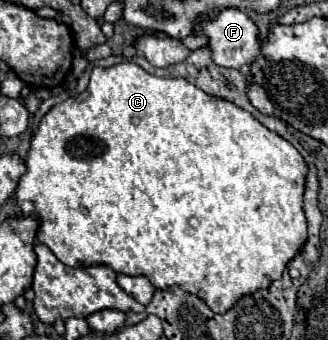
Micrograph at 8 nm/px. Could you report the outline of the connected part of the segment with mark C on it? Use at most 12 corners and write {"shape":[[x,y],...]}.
{"shape":[[94,67],[16,203],[64,265],[226,313],[306,241],[248,111]]}

